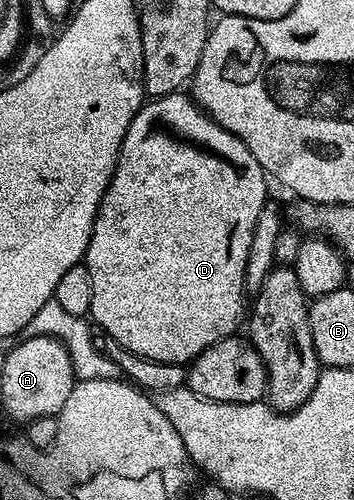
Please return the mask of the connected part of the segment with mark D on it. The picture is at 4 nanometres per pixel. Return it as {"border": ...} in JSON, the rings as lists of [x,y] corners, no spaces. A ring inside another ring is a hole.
{"border":[[[184,91],[173,92],[169,96],[158,96],[142,104],[121,143],[117,165],[101,199],[91,230],[91,242],[85,251],[83,263],[91,274],[89,316],[92,323],[100,331],[111,334],[111,338],[115,338],[119,346],[127,346],[127,350],[143,358],[172,364],[188,365],[213,343],[232,337],[238,331],[236,328],[240,324],[242,327],[247,316],[245,290],[247,252],[251,250],[251,234],[255,234],[255,221],[259,219],[259,210],[263,210],[267,199],[265,180],[267,181],[267,173],[259,166],[259,162],[255,162],[255,154],[247,150],[247,146],[239,137],[223,130],[223,126],[219,126],[206,112],[203,112],[192,95]]]}

